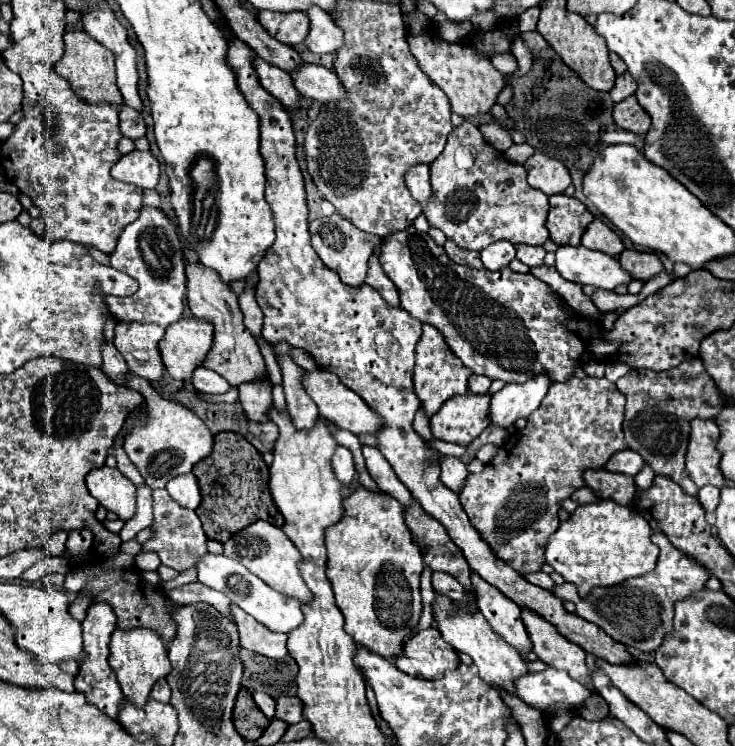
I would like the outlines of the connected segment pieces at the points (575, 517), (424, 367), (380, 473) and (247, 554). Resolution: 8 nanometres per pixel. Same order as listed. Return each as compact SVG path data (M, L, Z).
M600 498L592 504L580 504L570 518L558 526L548 538L544 556L566 582L578 586L580 596L586 596L592 586L612 586L632 576L642 576L656 566L658 548L650 542L650 530L648 520L634 508Z
M430 324L422 326L422 338L416 344L416 366L414 366L414 388L416 394L424 406L424 410L430 414L434 414L448 398L456 396L456 394L466 394L468 392L468 378L470 378L472 370L466 368L456 354L452 354L450 346L446 344L444 336L440 330L436 330Z
M362 444L362 454L364 454L364 460L366 460L366 468L368 468L372 480L380 486L380 490L390 494L392 498L396 498L402 504L402 508L410 508L412 506L412 494L398 480L398 476L394 474L388 460L380 454L380 450L376 446Z
M258 520L258 522L250 524L248 528L240 530L228 542L224 542L224 556L242 562L252 574L256 574L258 578L268 582L268 586L272 586L274 590L288 594L302 604L308 604L312 600L312 594L310 594L310 590L302 578L302 572L300 572L304 558L300 558L298 548L292 544L292 540L284 534L282 528L268 524L264 520Z

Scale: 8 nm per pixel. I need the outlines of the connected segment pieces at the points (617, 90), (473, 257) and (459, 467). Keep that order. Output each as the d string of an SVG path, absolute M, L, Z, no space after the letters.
M624 72L624 74L616 76L616 82L614 82L612 90L610 90L610 98L612 98L614 102L620 102L620 100L632 96L634 92L636 92L636 82L634 82L634 78L630 76L630 72Z
M446 240L446 242L444 242L444 250L446 250L446 254L450 256L450 260L456 262L456 264L464 264L464 266L472 266L472 268L482 268L480 252L460 248L460 246L458 246L456 242L452 242L452 240Z
M444 456L444 460L440 460L440 482L452 492L460 494L460 490L464 488L466 476L468 476L468 470L460 458Z

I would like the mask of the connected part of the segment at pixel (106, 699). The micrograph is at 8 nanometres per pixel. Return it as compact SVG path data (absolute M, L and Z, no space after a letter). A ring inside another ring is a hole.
M92 602L86 610L86 618L82 622L82 636L84 636L84 650L88 652L88 656L84 656L84 660L80 662L80 674L74 680L76 690L86 694L86 700L90 704L96 704L102 712L106 712L108 716L114 716L114 720L118 720L118 706L124 698L118 680L116 680L116 672L112 670L112 666L108 664L108 656L110 656L110 634L116 628L116 616L112 612L112 608L106 602Z

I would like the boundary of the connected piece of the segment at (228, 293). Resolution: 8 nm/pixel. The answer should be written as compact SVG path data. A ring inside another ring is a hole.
M186 260L186 276L188 276L188 290L186 300L196 318L208 320L214 324L214 346L208 352L208 358L202 366L220 372L230 386L238 386L244 382L252 382L256 378L266 376L264 358L254 336L242 324L242 312L238 308L238 296L232 292L230 284L224 284L220 276L212 268L200 266L200 262Z

